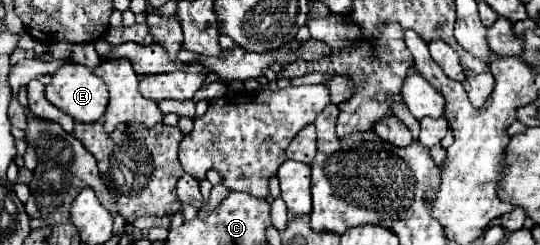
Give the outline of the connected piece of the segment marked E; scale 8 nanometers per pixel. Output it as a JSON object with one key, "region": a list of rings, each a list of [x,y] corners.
{"region":[[[65,63],[61,65],[61,69],[57,69],[57,73],[53,73],[51,83],[45,87],[45,97],[63,113],[71,115],[75,121],[81,123],[101,121],[107,109],[107,87],[103,85],[103,81],[97,75],[93,75],[89,67],[75,65],[75,63]]]}

